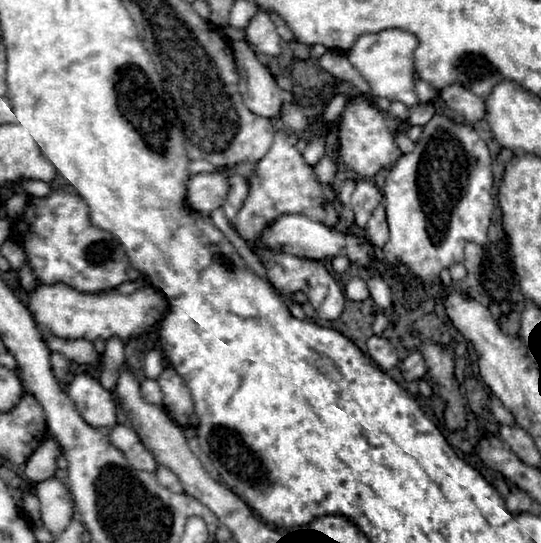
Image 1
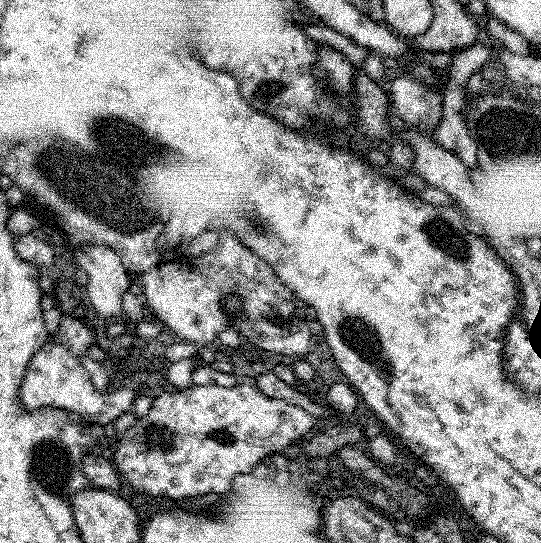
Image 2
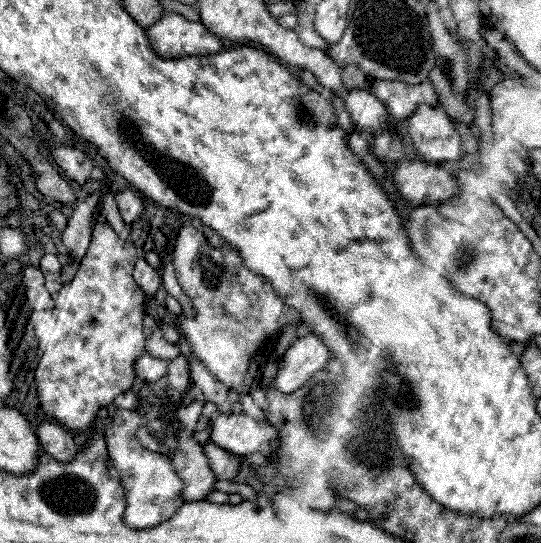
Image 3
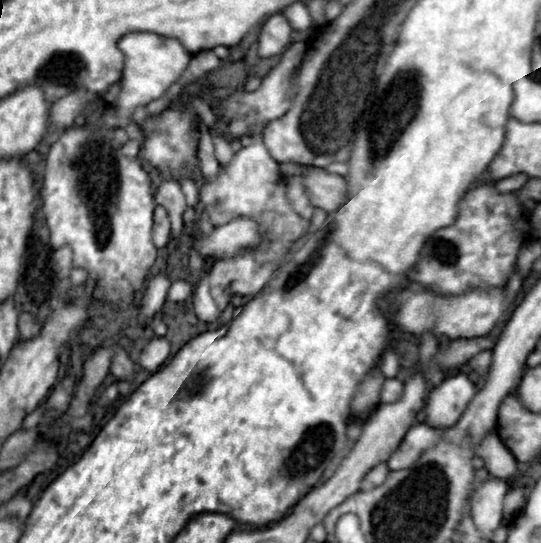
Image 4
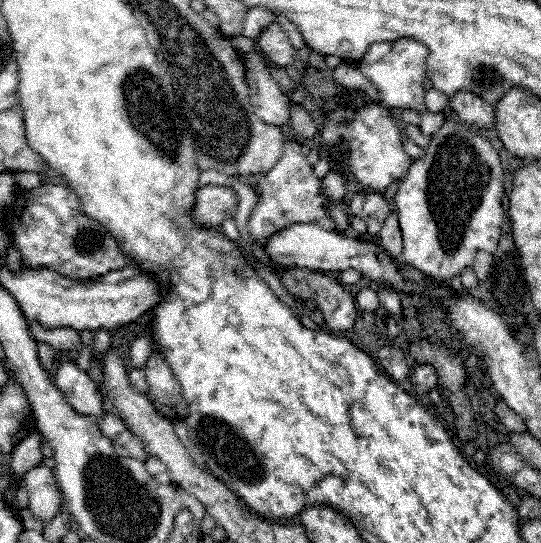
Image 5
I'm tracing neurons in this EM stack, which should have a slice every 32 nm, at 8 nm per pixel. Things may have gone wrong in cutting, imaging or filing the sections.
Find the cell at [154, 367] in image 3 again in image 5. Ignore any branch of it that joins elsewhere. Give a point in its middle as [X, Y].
[377, 209]

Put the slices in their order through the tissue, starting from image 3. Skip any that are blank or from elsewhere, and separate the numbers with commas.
3, 2, 4, 1, 5

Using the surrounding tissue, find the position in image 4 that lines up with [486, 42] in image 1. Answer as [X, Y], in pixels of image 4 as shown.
[52, 43]

